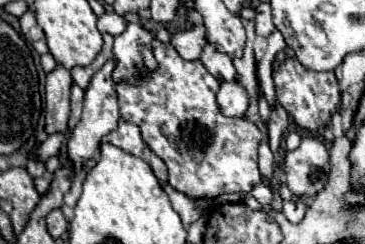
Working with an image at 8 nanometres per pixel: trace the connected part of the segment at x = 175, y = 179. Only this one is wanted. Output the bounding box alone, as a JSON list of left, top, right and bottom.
[117,39,265,199]

